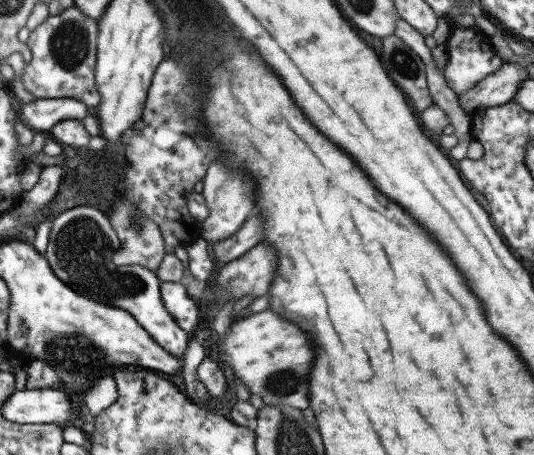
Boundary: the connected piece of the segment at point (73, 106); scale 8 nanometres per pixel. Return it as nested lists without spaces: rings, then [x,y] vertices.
[[[35,99],[31,103],[23,103],[22,113],[18,117],[32,131],[47,133],[59,121],[65,119],[81,120],[91,112],[92,110],[88,106],[76,99]]]

